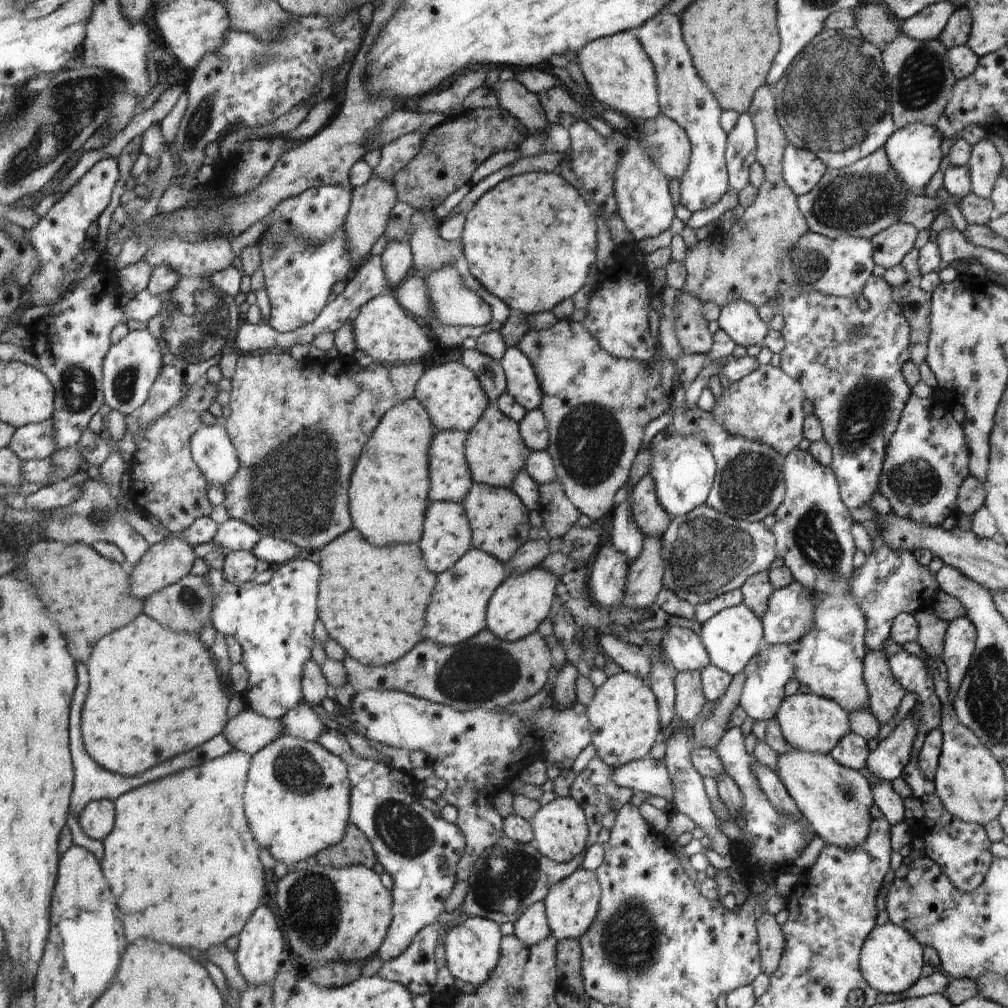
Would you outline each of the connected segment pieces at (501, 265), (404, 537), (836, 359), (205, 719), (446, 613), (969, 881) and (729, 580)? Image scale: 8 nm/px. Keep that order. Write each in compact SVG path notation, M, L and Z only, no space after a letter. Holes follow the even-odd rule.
M530 172L512 176L488 190L466 211L460 243L468 272L486 292L524 315L552 311L563 300L573 298L586 285L590 262L596 261L597 220L578 191L562 188L556 175Z
M414 399L405 401L393 407L391 411L386 412L384 417L380 420L380 423L376 426L374 433L370 436L370 439L364 444L362 448L360 460L356 464L356 472L352 474L352 484L349 486L349 501L352 500L352 504L349 506L350 512L352 512L352 520L356 520L356 530L358 532L364 532L364 536L368 536L368 540L372 540L372 544L376 546L388 546L396 544L414 544L419 545L423 534L424 512L426 512L426 506L428 506L428 468L430 458L430 440L432 440L432 424L430 424L430 414L427 410Z
M872 276L859 295L836 297L816 289L801 293L798 289L782 286L782 300L773 309L784 318L781 334L785 348L780 357L780 369L802 386L805 398L814 404L814 413L821 423L823 439L832 448L830 468L841 486L843 502L848 507L868 504L878 488L885 450L897 430L910 388L903 378L904 364L910 360L911 326L904 308L893 296L892 288L883 276Z
M145 612L130 626L100 640L100 648L96 648L88 664L92 674L92 696L84 712L87 749L100 765L122 775L139 775L176 758L180 752L206 744L226 731L230 720L230 696L220 680L210 648L202 642L200 634L164 628ZM126 742L134 742L132 754L128 748L120 752L120 744Z
M470 548L451 568L441 574L440 584L434 586L426 610L423 640L439 646L454 647L485 630L485 615L492 594L508 578L507 566L498 558Z
M936 792L922 796L920 802L924 809L924 818L918 821L918 826L912 827L910 832L914 837L924 841L924 856L938 864L942 873L946 874L948 880L959 892L976 891L984 884L991 865L994 863L994 857L990 853L992 842L988 839L985 826L968 823L954 817L947 812Z
M701 505L688 515L674 517L671 526L661 539L663 558L663 589L674 592L692 607L708 603L716 597L743 587L744 582L754 574L769 571L772 561L778 557L775 552L775 536L763 523L736 519L727 513Z

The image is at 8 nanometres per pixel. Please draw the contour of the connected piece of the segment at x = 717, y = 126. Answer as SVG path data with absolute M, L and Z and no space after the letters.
M661 12L638 28L637 37L655 64L661 114L682 126L691 143L690 163L680 180L681 205L691 213L701 212L719 202L728 190L730 176L726 176L724 148L727 148L726 138L729 136L721 124L724 111L695 69L678 15Z

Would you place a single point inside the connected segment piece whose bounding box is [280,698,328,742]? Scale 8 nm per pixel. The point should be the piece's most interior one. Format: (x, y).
(302, 722)

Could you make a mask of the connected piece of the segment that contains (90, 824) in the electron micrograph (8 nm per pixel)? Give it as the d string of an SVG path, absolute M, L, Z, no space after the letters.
M113 798L92 802L81 816L85 834L94 840L106 840L116 828L118 818L116 800Z

